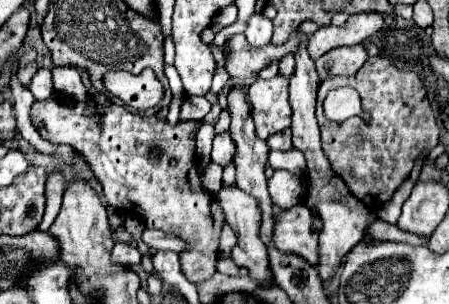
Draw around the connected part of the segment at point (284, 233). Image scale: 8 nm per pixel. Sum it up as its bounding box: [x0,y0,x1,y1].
[273,205,319,265]

